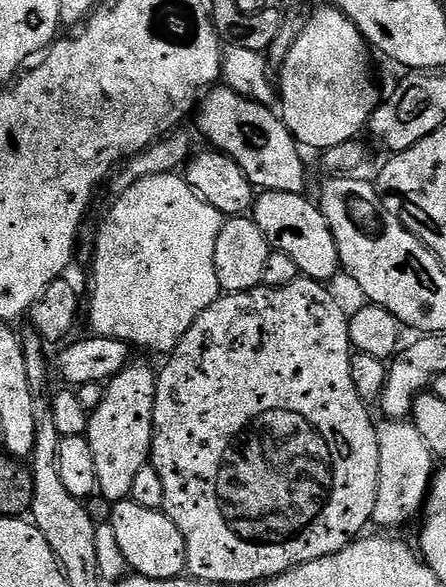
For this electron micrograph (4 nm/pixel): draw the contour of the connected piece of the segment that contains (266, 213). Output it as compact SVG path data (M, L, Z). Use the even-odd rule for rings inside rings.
M266 190L255 195L250 216L258 228L262 228L262 236L266 236L269 247L277 254L290 256L303 277L328 284L336 270L338 274L341 264L336 241L330 232L330 224L313 199L311 202L304 194Z

